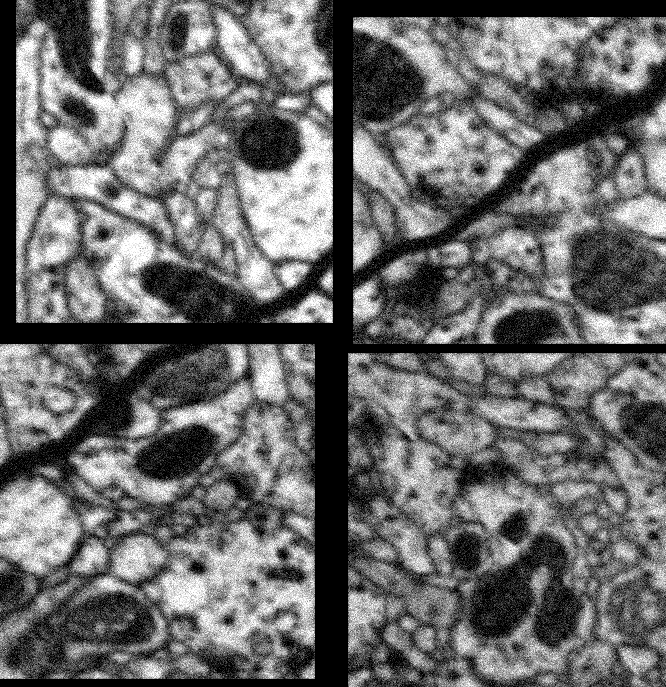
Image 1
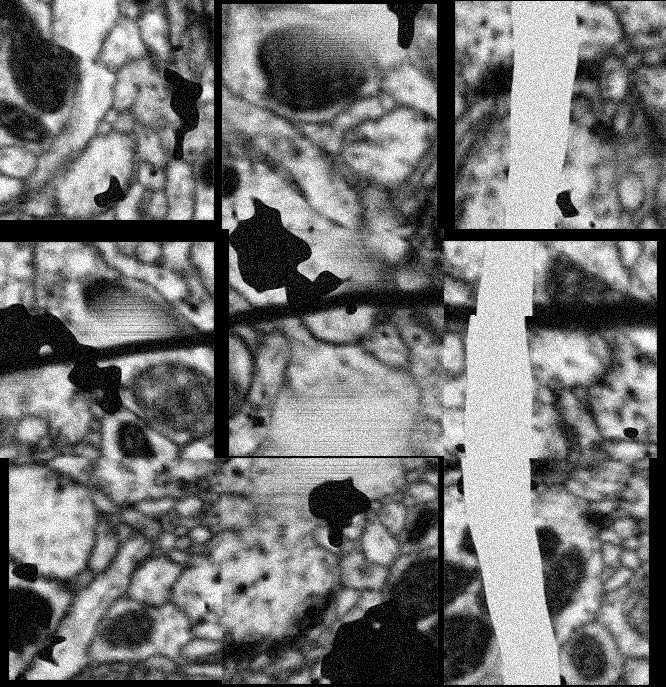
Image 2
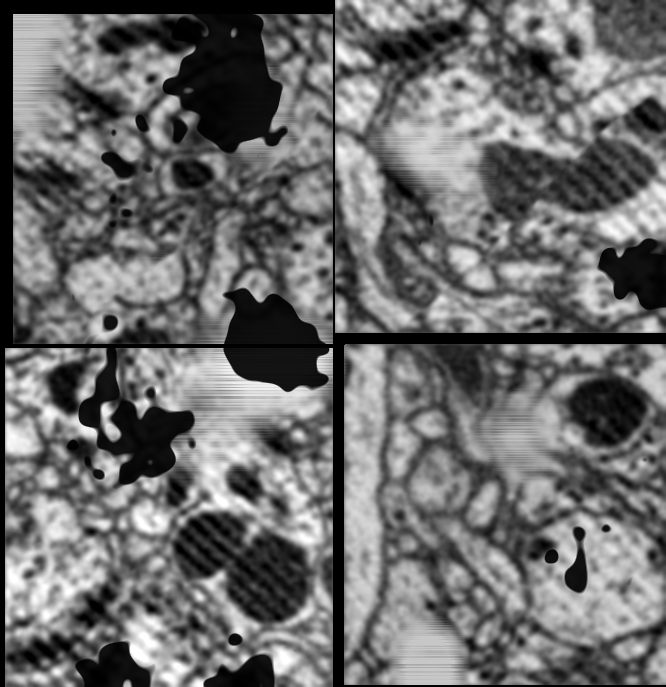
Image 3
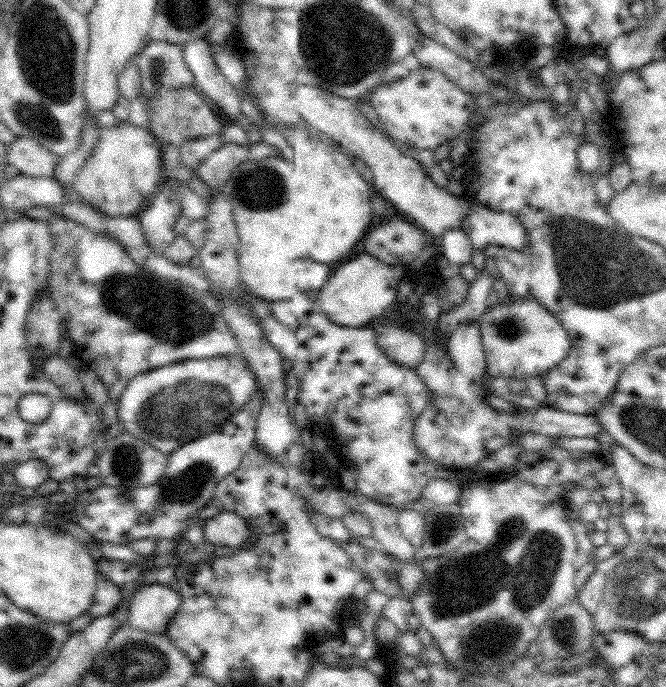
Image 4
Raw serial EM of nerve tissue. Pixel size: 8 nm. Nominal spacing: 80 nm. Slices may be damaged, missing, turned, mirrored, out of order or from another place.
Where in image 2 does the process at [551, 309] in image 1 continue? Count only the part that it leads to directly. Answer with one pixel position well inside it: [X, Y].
[571, 352]

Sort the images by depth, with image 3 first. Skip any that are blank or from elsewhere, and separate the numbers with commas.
3, 2, 4, 1

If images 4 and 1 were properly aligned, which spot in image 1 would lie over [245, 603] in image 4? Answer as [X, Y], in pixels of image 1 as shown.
[234, 572]

